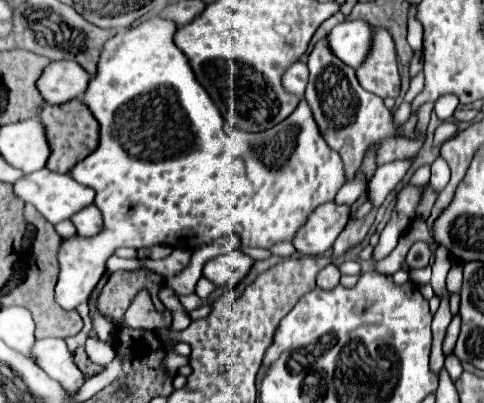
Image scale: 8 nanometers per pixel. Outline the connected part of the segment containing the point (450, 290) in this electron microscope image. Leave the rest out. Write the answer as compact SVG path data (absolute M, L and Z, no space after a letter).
M459 260L453 262L449 274L447 274L447 280L445 280L445 290L449 296L453 296L455 292L459 292L461 288L461 278L463 278L463 264Z

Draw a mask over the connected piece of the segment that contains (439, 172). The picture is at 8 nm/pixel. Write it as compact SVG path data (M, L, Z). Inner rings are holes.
M437 158L431 166L431 184L435 192L441 192L449 182L449 164L443 158Z

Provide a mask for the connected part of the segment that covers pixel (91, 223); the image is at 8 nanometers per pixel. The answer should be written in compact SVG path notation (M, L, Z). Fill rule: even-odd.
M91 204L91 206L75 212L75 216L71 216L71 222L77 228L77 234L93 236L101 228L101 212Z

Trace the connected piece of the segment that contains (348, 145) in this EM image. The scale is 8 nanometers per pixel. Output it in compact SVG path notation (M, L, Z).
M325 40L317 42L317 46L313 48L313 52L309 54L309 86L305 90L305 100L313 112L313 118L323 134L323 138L327 140L327 144L341 154L343 162L345 162L345 172L347 172L347 180L353 180L365 150L369 148L369 144L379 142L381 148L377 152L377 164L385 164L385 162L393 162L393 160L409 160L413 158L419 148L423 146L423 138L425 138L425 130L429 124L429 114L431 114L431 102L427 102L423 108L419 108L417 116L419 116L419 124L417 130L421 134L419 140L405 140L405 138L397 138L397 128L391 122L391 110L387 110L387 106L383 104L383 100L375 94L369 94L367 90L361 88L361 84L355 80L355 70L345 66L341 60L337 60L331 50L327 48Z

